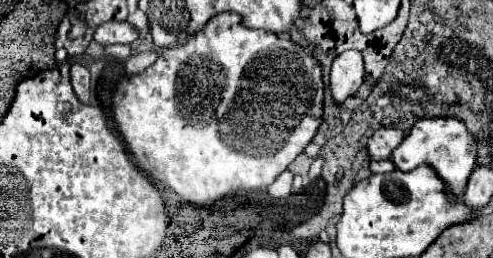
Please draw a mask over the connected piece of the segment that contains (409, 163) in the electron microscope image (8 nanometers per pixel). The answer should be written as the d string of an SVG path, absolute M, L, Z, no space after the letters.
M433 117L433 119L421 119L419 123L413 125L411 133L403 139L401 147L393 151L391 161L401 171L411 171L419 165L429 165L445 183L447 193L451 197L459 197L463 195L467 179L475 167L475 155L477 155L477 147L473 135L469 135L461 119Z

